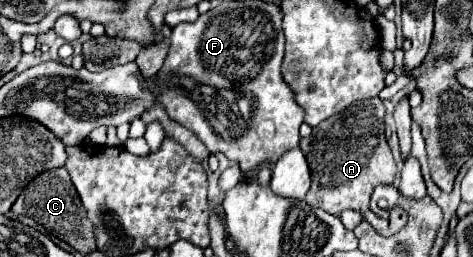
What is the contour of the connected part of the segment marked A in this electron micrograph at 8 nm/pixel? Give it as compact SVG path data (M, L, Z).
M381 98L351 104L343 112L319 124L319 128L313 128L313 134L309 138L301 138L301 150L307 156L311 168L311 190L305 196L307 204L323 208L325 212L335 216L339 216L345 208L357 210L379 234L391 236L407 223L406 212L397 206L390 210L388 218L382 218L369 210L373 188L379 184L391 184L397 174L395 160L385 140L383 116L385 106Z

